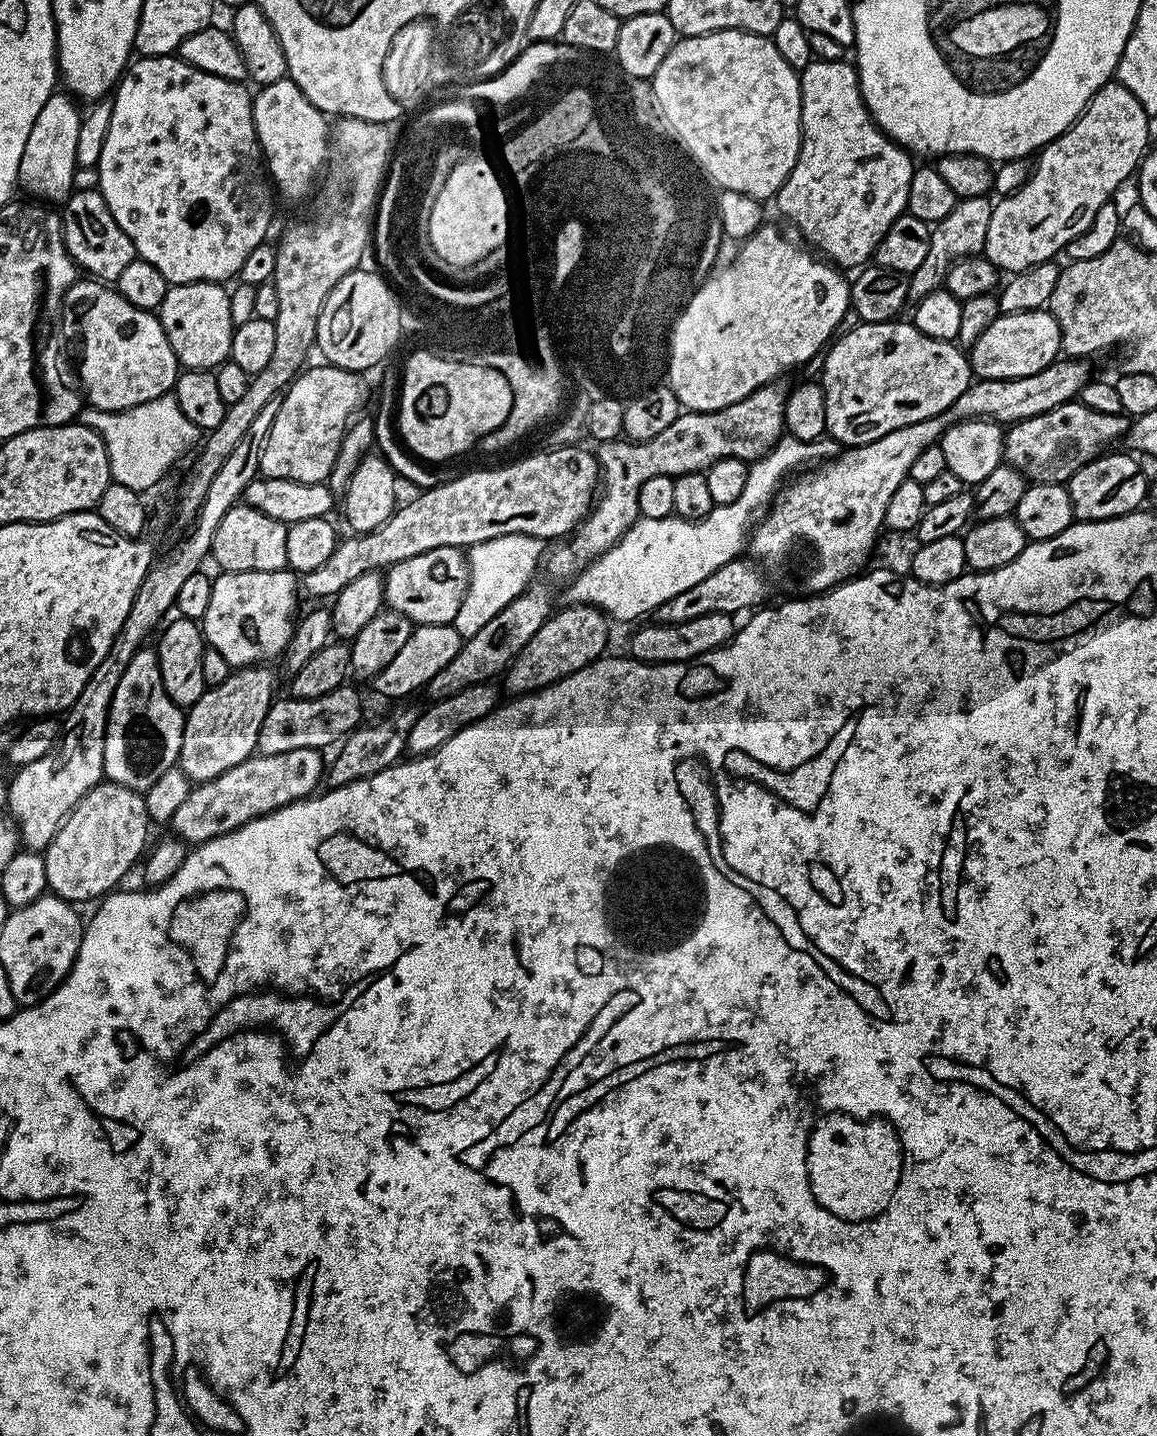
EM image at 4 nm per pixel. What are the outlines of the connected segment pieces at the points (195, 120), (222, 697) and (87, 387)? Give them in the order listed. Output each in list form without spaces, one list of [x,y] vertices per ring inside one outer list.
[[[146,56],[136,58],[129,63],[119,84],[111,97],[112,113],[108,133],[102,146],[98,171],[100,170],[100,184],[98,191],[104,195],[106,206],[110,206],[110,214],[114,214],[114,222],[122,226],[122,230],[134,242],[139,259],[150,262],[167,278],[169,285],[174,284],[202,284],[205,282],[228,282],[228,279],[239,277],[242,262],[254,251],[254,246],[265,243],[269,239],[268,227],[272,224],[272,196],[274,188],[266,171],[260,143],[256,137],[256,127],[252,117],[251,91],[244,89],[243,83],[226,78],[218,78],[214,74],[206,74],[194,66],[190,66],[171,56]]]
[[[268,666],[235,669],[217,688],[208,688],[187,709],[182,734],[182,750],[178,767],[187,774],[190,781],[196,784],[206,782],[210,778],[218,778],[218,774],[226,774],[230,766],[238,766],[238,762],[246,762],[248,756],[256,752],[258,730],[262,730],[262,718],[266,718],[266,710],[270,710],[276,692],[276,676]]]
[[[80,278],[75,284],[68,288],[68,293],[64,296],[63,307],[72,311],[72,321],[69,322],[68,328],[74,335],[80,336],[80,384],[82,396],[91,407],[97,408],[99,412],[121,412],[127,408],[138,406],[142,402],[150,402],[159,396],[169,395],[176,387],[176,378],[178,375],[178,361],[166,334],[160,325],[160,318],[156,312],[147,312],[122,298],[122,294],[116,291],[115,287],[105,286],[101,281],[95,278]]]

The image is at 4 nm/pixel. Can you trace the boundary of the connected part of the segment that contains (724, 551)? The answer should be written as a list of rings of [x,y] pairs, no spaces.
[[[787,434],[781,436],[772,451],[766,453],[761,460],[751,461],[746,478],[746,490],[742,490],[742,498],[738,498],[738,502],[717,504],[712,509],[712,513],[701,520],[681,520],[675,514],[666,518],[633,519],[630,530],[622,534],[619,542],[592,561],[571,581],[571,599],[577,604],[591,604],[592,607],[600,609],[601,612],[611,617],[613,621],[636,620],[639,616],[646,615],[647,612],[648,615],[655,613],[656,609],[662,606],[662,602],[674,598],[674,594],[682,594],[682,590],[690,590],[690,586],[698,586],[702,578],[714,574],[714,570],[718,570],[726,562],[737,559],[741,555],[740,547],[743,544],[745,547],[749,539],[750,525],[757,519],[756,511],[760,507],[763,509],[771,505],[778,489],[785,483],[784,475],[787,472],[799,473],[805,466],[812,466],[817,462],[824,462],[835,457],[837,452],[838,445],[831,438],[799,440]]]

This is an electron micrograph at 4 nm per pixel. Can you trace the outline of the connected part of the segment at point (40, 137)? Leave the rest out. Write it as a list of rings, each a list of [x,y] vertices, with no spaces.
[[[53,93],[45,106],[42,106],[26,140],[19,162],[17,185],[22,192],[24,190],[37,201],[62,204],[74,190],[74,174],[78,172],[76,148],[83,119],[81,111],[78,112],[74,103],[76,102],[67,93]]]

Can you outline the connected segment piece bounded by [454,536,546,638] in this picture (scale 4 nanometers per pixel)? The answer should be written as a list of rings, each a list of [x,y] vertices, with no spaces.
[[[503,536],[474,544],[467,549],[470,582],[466,598],[454,621],[460,637],[478,634],[478,630],[482,630],[482,626],[486,626],[490,618],[494,618],[507,604],[514,602],[514,598],[521,596],[524,589],[533,583],[535,576],[532,575],[538,572],[538,565],[545,552],[545,545],[535,536]]]

